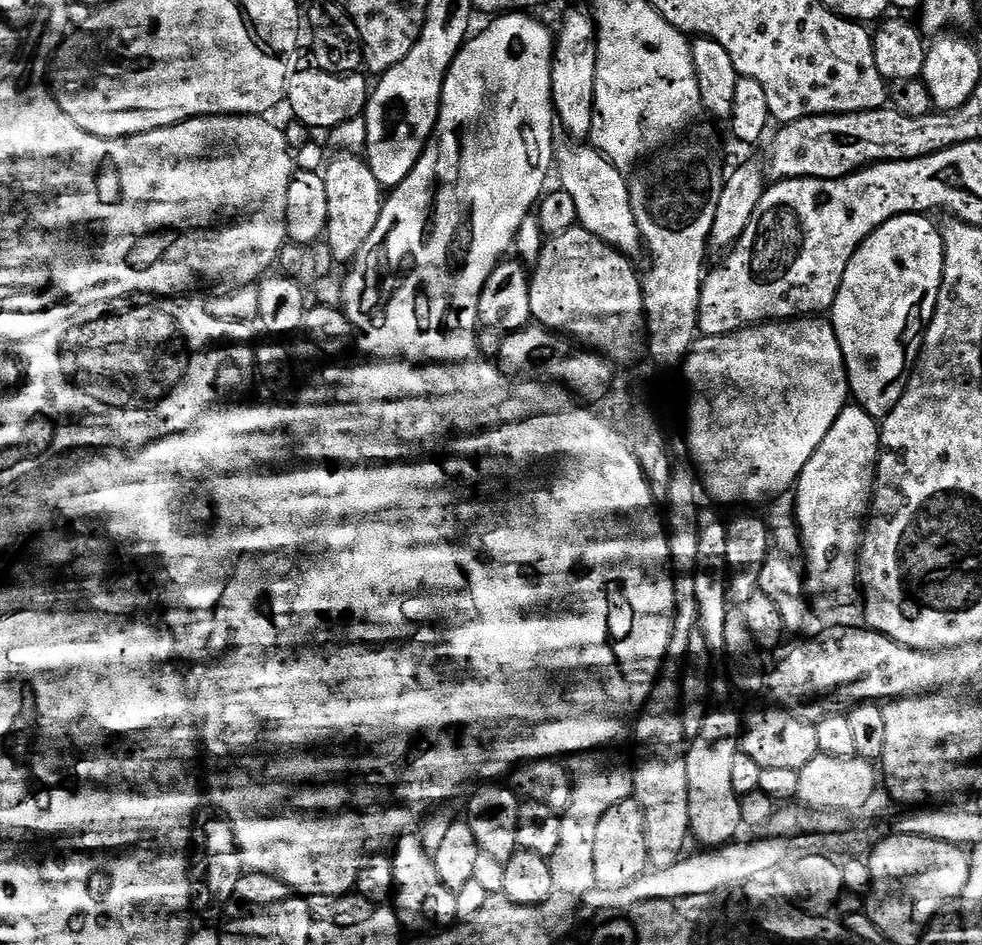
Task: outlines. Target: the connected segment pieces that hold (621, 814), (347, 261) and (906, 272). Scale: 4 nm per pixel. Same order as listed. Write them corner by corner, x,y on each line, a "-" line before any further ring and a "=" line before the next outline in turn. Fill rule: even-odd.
635,798
618,801
596,824
594,830
594,876
595,883
601,889
627,888
642,873
649,871
648,851
646,850
646,828
644,826
644,812
=
340,154
337,160
329,159
322,175
326,186
326,230
324,236
332,259
337,265
351,265
358,250
378,224
382,203
382,187
367,163
356,154
=
924,214
895,216
875,228
850,258
830,309
830,323
844,355
851,395
859,407
877,418
888,416
904,393
906,369
910,364
908,347
912,339
914,344
921,335
922,321
931,316
938,302
942,286
944,243
940,228
932,225
928,219

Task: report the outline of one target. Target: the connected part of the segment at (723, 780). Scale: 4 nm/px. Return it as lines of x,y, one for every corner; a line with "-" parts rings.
716,708
712,713
699,721
700,733
691,737
686,748
688,761
688,805
690,806
690,822
688,823
691,835
701,840
704,846
723,846
733,839
735,832
742,828
740,818
740,797
730,783
730,762
738,751
738,720
731,716
724,708

